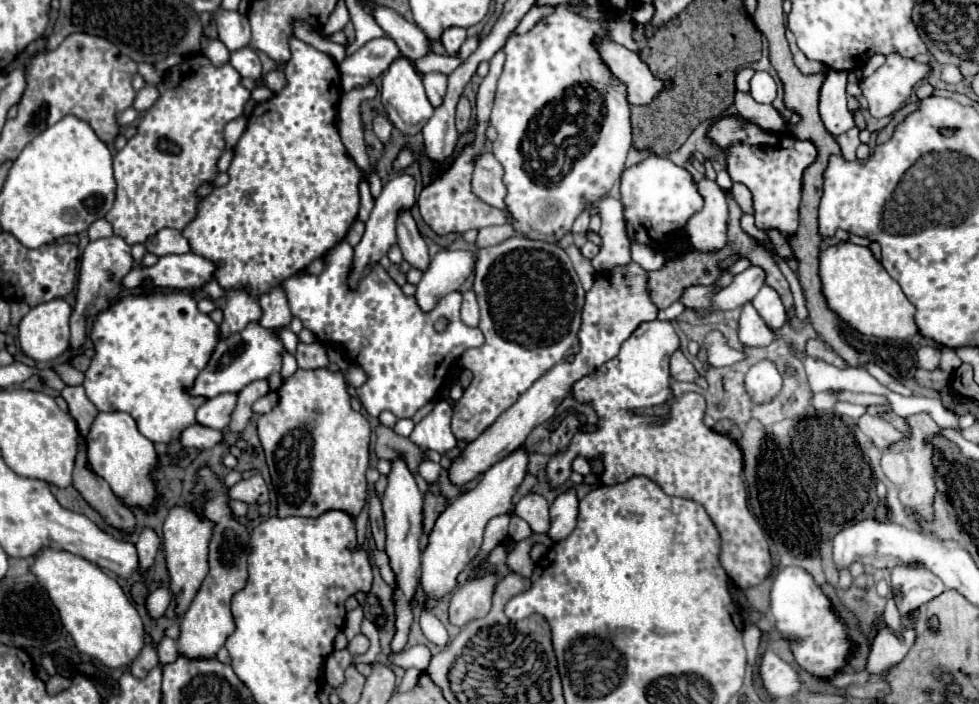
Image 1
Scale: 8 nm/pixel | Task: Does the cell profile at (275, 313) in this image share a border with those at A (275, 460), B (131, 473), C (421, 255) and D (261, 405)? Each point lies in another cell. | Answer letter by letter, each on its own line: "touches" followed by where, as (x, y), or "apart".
A: apart
B: apart
C: apart
D: apart

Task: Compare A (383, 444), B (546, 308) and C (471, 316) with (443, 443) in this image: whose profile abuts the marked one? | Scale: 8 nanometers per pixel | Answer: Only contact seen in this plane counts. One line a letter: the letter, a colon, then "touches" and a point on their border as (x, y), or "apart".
A: touches (415, 443)
B: touches (450, 425)
C: apart

